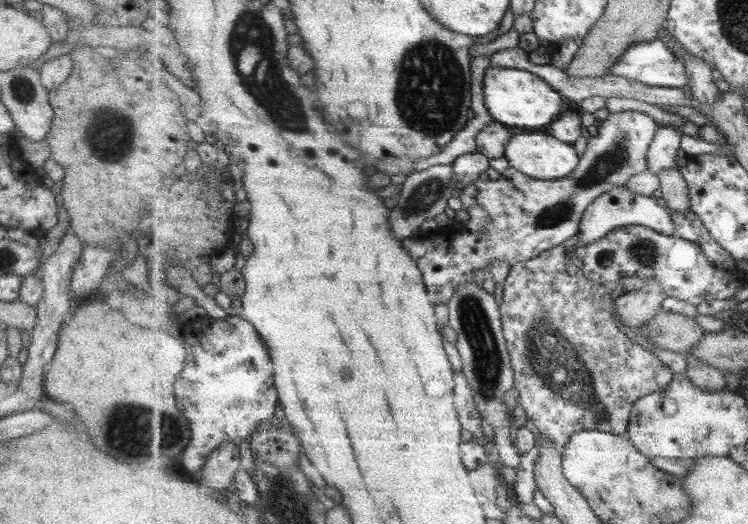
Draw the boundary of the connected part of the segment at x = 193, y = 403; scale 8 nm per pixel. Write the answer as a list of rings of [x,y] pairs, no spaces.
[[[207,315],[207,322],[211,324],[207,336],[191,338],[189,326],[183,331],[182,339],[189,356],[175,386],[178,407],[190,420],[192,432],[192,441],[175,466],[198,482],[202,482],[201,471],[217,448],[227,442],[241,444],[261,422],[275,414],[280,404],[274,363],[255,326],[242,316],[216,319]]]

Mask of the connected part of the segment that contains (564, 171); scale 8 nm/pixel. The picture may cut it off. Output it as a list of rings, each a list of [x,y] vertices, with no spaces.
[[[527,132],[512,136],[503,155],[509,166],[539,180],[559,180],[568,177],[580,163],[579,154],[571,144],[555,138],[549,132]]]

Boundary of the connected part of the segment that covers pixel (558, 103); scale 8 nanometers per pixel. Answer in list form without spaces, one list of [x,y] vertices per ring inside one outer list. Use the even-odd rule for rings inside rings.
[[[489,68],[484,78],[486,107],[495,121],[513,128],[543,128],[561,118],[563,98],[543,77],[516,68]]]

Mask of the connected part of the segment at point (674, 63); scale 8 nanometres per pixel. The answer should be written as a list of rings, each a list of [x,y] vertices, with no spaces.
[[[659,38],[631,43],[610,74],[661,88],[681,88],[690,79],[684,61],[673,55]]]

